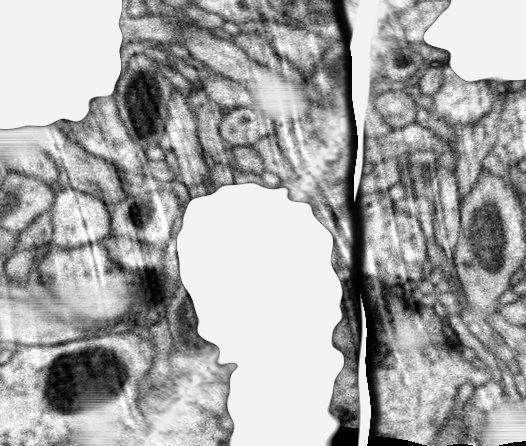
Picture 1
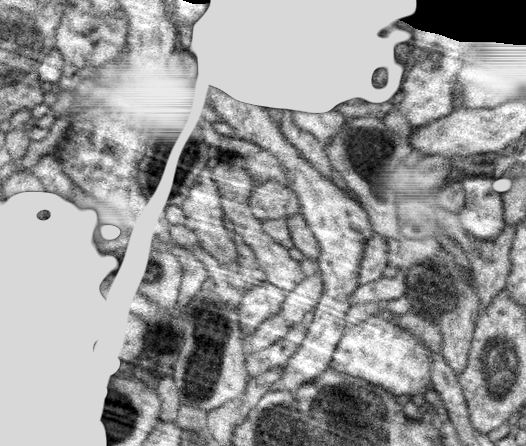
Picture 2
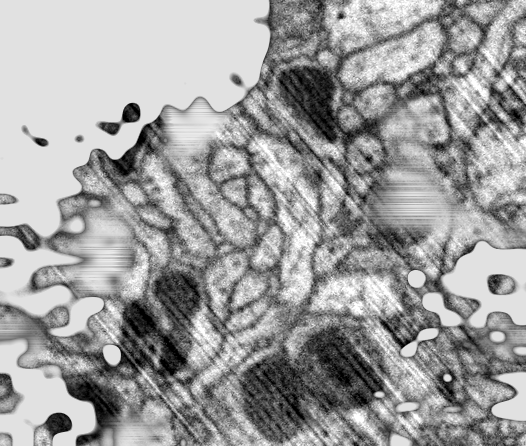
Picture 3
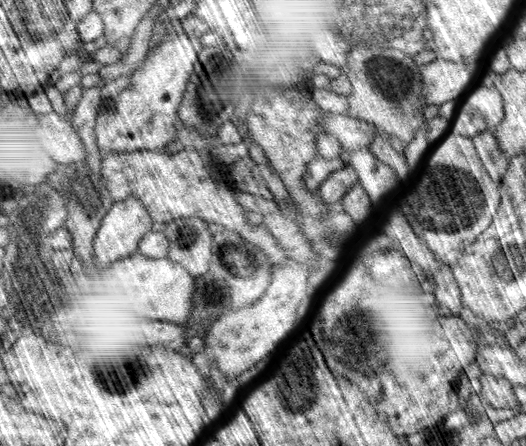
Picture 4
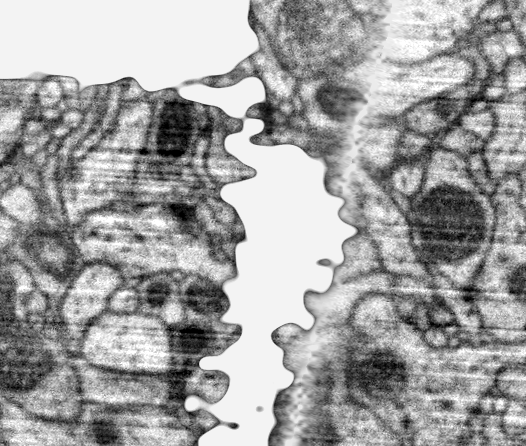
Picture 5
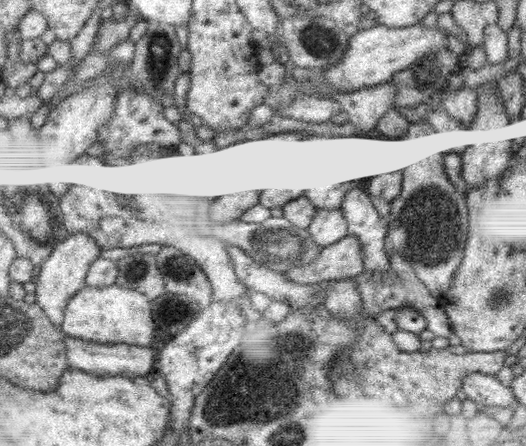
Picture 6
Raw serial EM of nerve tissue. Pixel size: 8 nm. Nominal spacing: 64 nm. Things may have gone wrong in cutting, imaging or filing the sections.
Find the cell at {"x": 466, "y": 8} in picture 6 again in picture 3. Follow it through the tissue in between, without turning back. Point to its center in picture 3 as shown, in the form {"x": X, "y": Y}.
{"x": 464, "y": 36}

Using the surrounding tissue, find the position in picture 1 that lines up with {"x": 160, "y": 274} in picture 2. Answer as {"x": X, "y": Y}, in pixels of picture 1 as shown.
{"x": 151, "y": 220}

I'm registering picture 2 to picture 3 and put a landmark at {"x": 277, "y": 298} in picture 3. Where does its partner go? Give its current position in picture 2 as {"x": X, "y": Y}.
{"x": 304, "y": 342}

